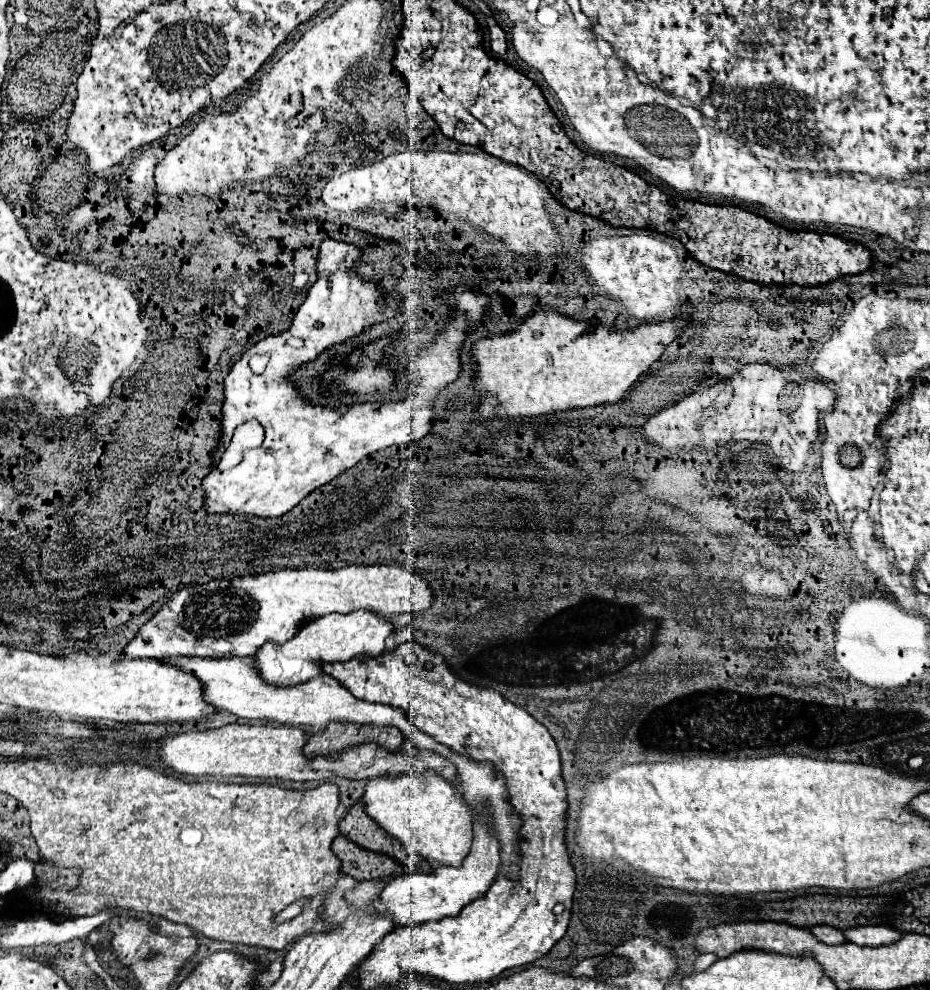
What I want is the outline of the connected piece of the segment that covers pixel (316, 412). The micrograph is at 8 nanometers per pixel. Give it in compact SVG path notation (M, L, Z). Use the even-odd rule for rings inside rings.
M324 239L318 257L318 281L308 291L308 297L296 311L288 331L268 335L266 339L252 345L226 375L220 439L212 459L218 461L218 455L228 447L234 429L248 419L256 419L262 425L266 437L260 447L246 449L244 459L230 469L218 469L218 465L212 463L210 473L202 479L202 509L206 515L280 517L298 505L308 493L354 467L370 453L392 445L418 441L430 431L436 393L452 383L460 373L458 349L464 341L464 331L472 323L482 321L484 309L488 305L488 299L482 293L470 291L466 287L456 287L446 293L450 305L458 307L454 309L454 317L448 329L438 335L434 345L418 351L416 357L408 357L408 375L412 383L408 399L358 403L348 409L330 409L304 401L296 393L294 385L286 379L286 375L292 373L298 365L316 359L316 355L320 355L324 349L360 335L366 327L382 321L378 311L378 299L382 297L382 291L374 283L362 281L362 277L354 273L354 261L358 259L358 247ZM252 355L270 357L268 365L260 373L252 371L250 367Z

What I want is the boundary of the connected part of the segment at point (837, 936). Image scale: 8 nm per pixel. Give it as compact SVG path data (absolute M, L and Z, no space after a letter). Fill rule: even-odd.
M816 925L810 929L814 937L818 937L818 941L826 943L826 945L838 945L838 943L844 943L846 937L840 929L836 927L830 927L830 925Z

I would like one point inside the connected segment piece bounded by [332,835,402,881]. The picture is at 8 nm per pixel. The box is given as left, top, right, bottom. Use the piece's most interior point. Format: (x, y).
(362, 864)

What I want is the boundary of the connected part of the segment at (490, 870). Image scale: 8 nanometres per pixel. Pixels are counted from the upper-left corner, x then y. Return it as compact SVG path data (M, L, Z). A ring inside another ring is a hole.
M474 819L472 851L460 867L438 867L434 875L412 873L394 877L384 883L370 907L378 917L386 917L394 925L418 925L426 921L438 921L440 917L456 917L462 907L476 901L478 897L484 897L490 883L496 879L498 849L500 843L496 841L496 837L478 819Z

